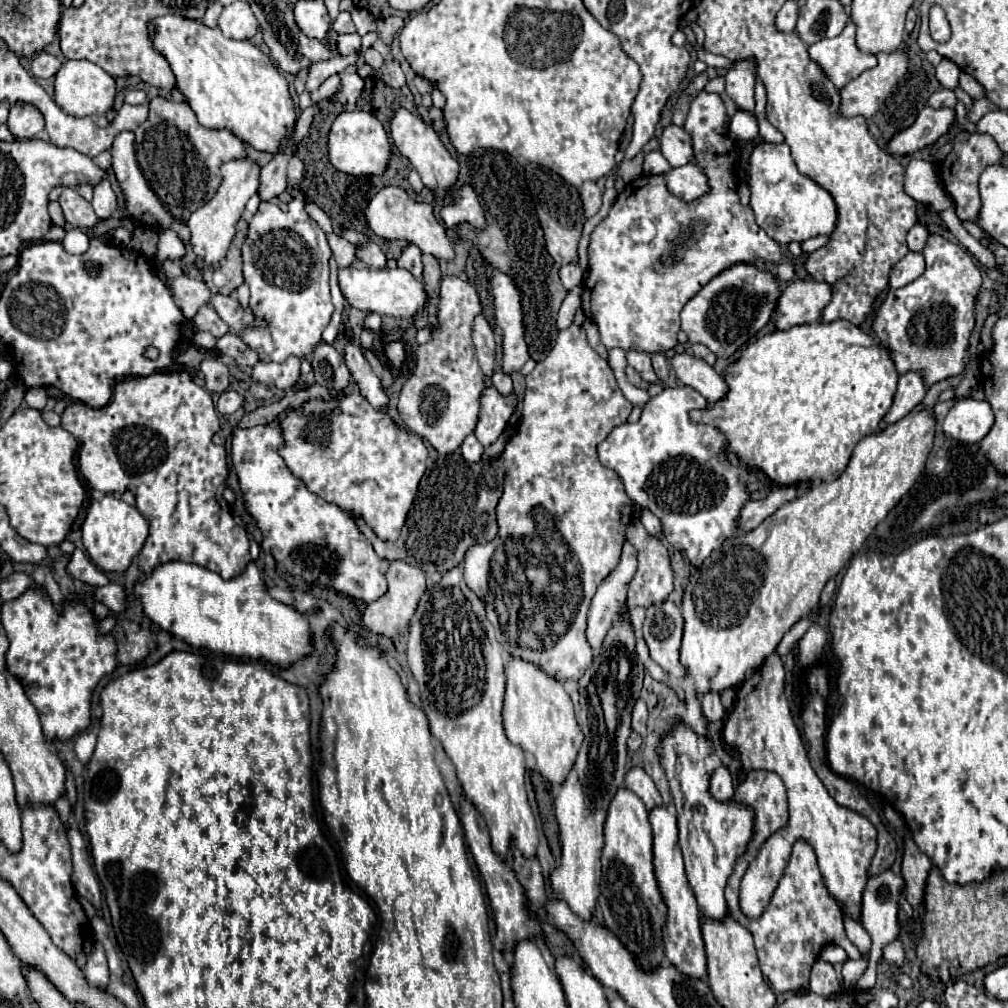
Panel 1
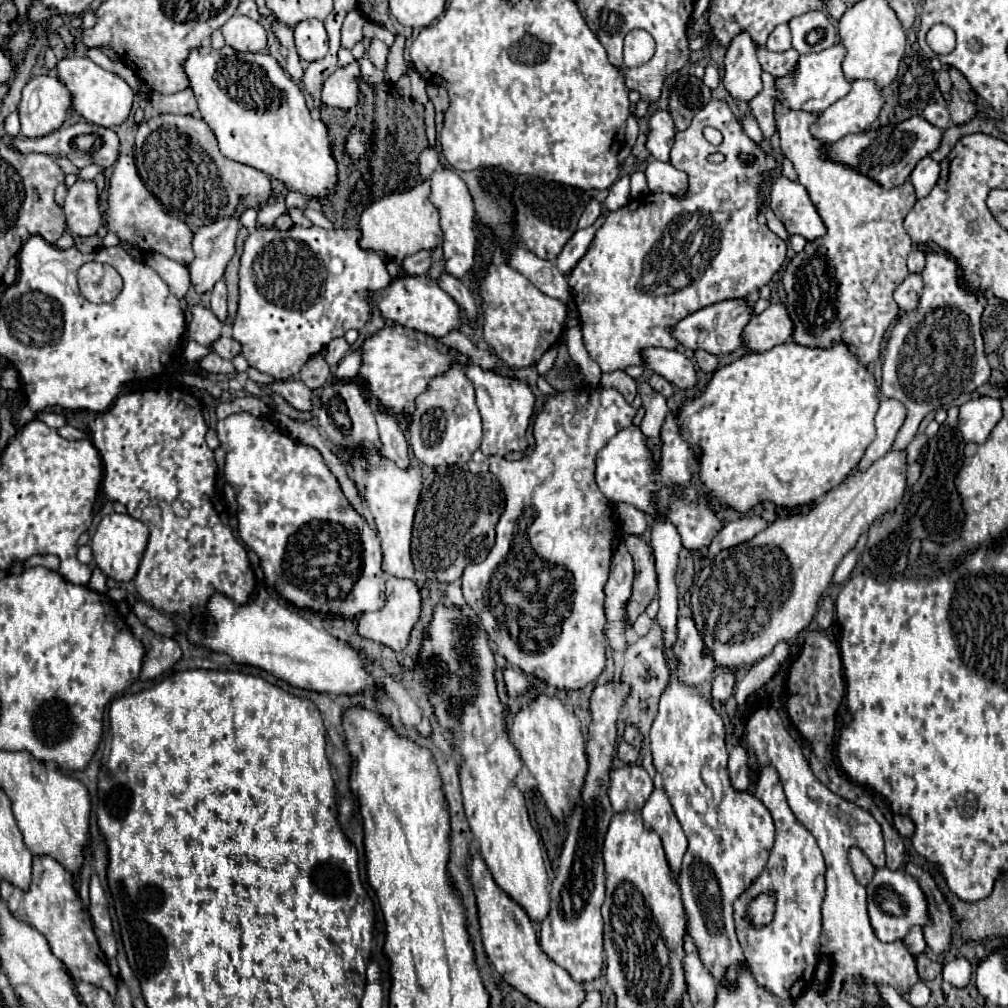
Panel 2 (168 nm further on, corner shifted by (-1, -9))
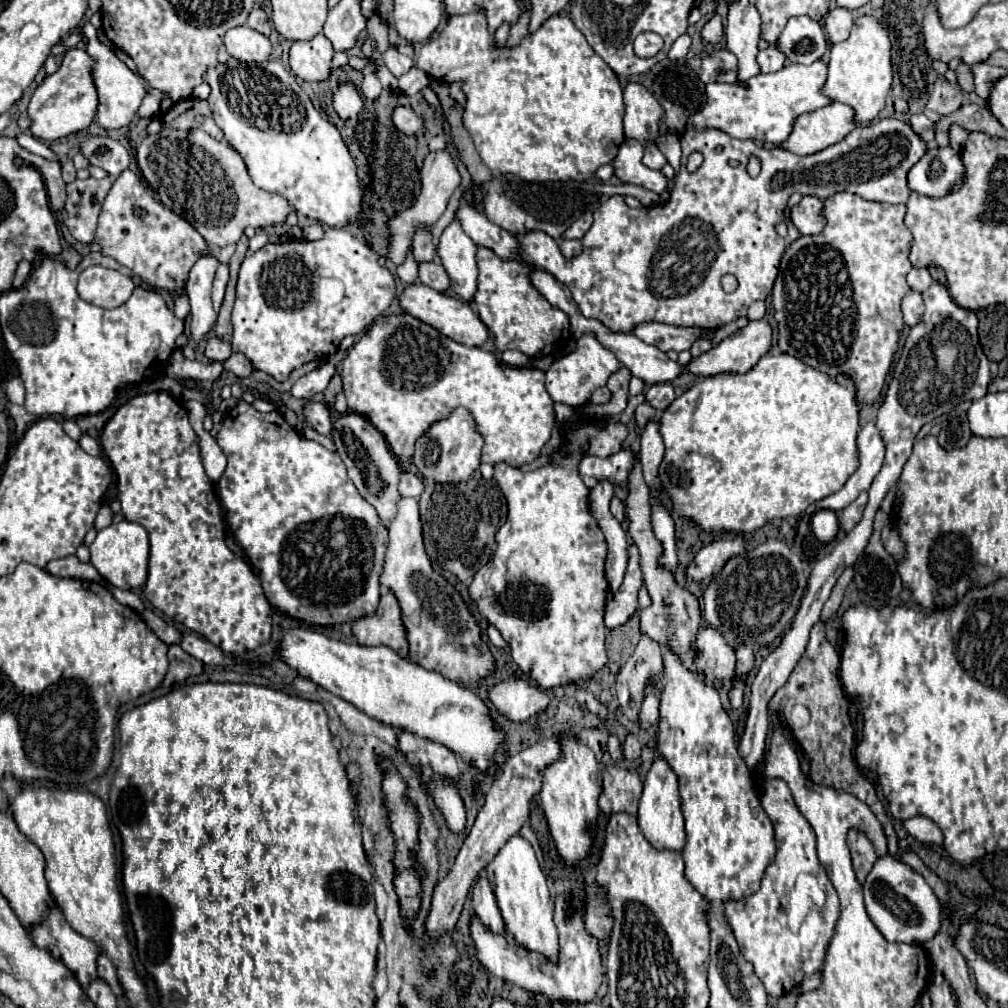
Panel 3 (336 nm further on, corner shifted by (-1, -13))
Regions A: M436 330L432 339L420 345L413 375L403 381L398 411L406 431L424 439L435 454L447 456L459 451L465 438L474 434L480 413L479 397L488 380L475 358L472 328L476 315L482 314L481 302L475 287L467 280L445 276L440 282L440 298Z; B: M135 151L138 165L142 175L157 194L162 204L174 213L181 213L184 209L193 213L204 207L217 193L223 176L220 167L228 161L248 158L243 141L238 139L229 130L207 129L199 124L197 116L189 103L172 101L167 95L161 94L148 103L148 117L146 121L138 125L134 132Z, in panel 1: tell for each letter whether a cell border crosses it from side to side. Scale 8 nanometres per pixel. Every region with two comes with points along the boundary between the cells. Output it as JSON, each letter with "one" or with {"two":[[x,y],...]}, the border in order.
{"A":"one","B":"one"}

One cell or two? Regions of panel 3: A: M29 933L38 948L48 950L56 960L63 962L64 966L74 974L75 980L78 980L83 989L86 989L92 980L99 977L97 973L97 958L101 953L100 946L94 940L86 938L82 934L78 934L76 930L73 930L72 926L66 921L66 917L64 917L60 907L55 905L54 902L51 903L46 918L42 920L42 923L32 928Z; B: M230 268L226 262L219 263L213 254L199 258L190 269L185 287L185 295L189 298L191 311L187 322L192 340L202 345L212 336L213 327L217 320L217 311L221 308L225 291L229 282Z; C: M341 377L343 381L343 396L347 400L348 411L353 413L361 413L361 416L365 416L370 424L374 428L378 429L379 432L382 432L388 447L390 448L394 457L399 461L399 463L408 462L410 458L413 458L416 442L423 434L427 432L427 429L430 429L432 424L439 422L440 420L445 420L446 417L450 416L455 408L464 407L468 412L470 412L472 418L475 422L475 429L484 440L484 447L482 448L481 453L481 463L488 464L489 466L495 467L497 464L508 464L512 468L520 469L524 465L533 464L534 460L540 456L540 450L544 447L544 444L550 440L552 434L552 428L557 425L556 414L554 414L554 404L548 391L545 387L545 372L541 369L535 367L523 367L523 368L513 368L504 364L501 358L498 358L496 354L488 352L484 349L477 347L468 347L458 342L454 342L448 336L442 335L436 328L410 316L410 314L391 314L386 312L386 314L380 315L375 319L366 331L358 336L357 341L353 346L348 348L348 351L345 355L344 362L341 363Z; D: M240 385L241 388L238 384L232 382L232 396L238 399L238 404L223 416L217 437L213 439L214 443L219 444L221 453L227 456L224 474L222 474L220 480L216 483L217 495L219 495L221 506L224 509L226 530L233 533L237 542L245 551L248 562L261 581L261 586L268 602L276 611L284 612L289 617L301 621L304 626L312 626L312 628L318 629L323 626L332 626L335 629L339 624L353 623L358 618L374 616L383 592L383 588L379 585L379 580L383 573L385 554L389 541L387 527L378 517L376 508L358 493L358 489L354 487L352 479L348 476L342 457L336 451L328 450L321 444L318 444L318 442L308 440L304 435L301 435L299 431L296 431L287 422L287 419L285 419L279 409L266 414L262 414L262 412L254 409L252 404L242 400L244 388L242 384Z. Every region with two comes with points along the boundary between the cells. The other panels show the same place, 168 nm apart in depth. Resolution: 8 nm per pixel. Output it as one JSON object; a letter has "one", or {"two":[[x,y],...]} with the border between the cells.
{"A":"one","B":{"two":[[219,263],[210,288],[210,300],[216,311]]},"C":"one","D":"one"}

